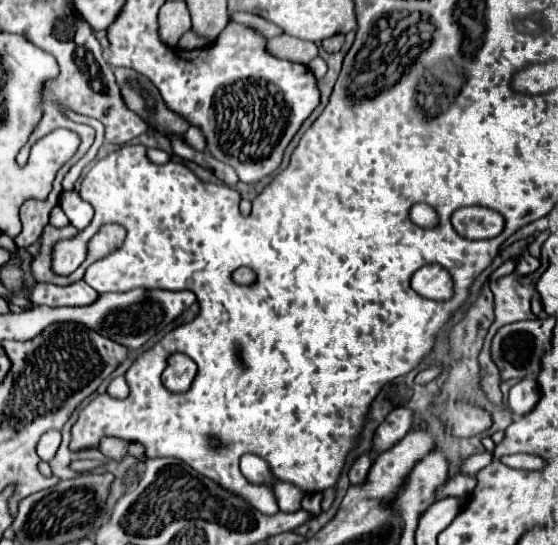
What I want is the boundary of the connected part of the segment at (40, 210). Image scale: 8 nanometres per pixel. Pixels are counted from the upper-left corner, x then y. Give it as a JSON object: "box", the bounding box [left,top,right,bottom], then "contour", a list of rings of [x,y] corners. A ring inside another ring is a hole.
{"box":[16,150,81,248],"contour":[[[78,150],[76,154],[66,163],[61,169],[60,174],[56,176],[54,180],[54,190],[48,194],[46,200],[26,200],[20,208],[20,220],[22,220],[22,232],[16,236],[16,244],[18,248],[28,248],[32,246],[40,234],[42,234],[42,228],[46,228],[48,224],[48,216],[50,216],[50,210],[58,204],[58,196],[60,196],[60,190],[62,190],[62,178],[69,169],[76,164],[81,158],[78,158]]]}

